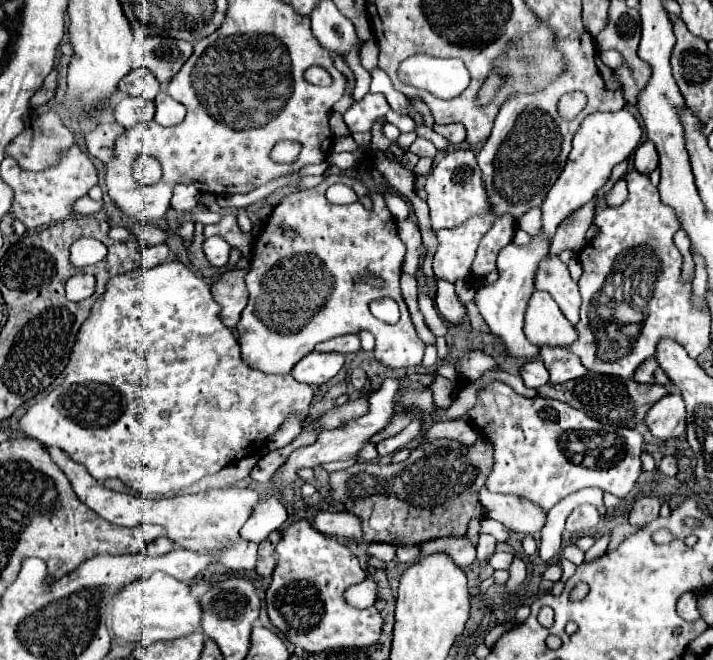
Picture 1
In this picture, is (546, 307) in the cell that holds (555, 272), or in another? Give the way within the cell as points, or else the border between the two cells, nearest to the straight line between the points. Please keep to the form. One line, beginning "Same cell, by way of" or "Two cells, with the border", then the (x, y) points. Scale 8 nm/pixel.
Two cells, with the border (535, 290), (550, 294), (558, 303), (562, 314), (575, 325)

